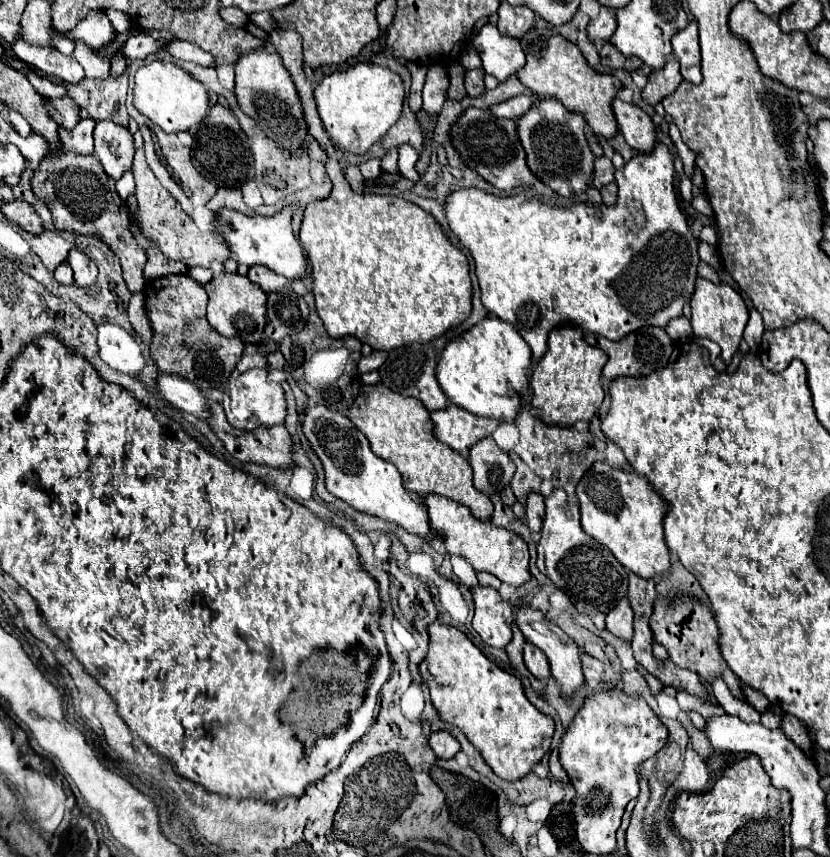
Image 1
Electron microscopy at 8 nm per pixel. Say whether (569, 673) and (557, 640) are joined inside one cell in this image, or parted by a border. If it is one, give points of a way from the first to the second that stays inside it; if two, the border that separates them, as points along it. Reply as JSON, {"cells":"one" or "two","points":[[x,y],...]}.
{"cells":"one","points":[[561,657]]}

